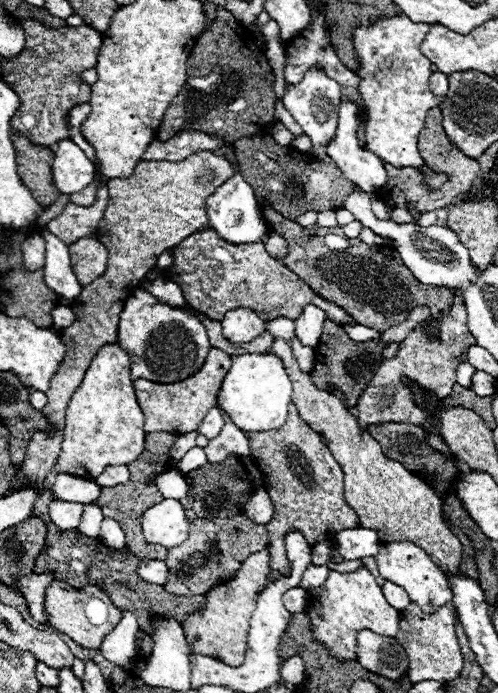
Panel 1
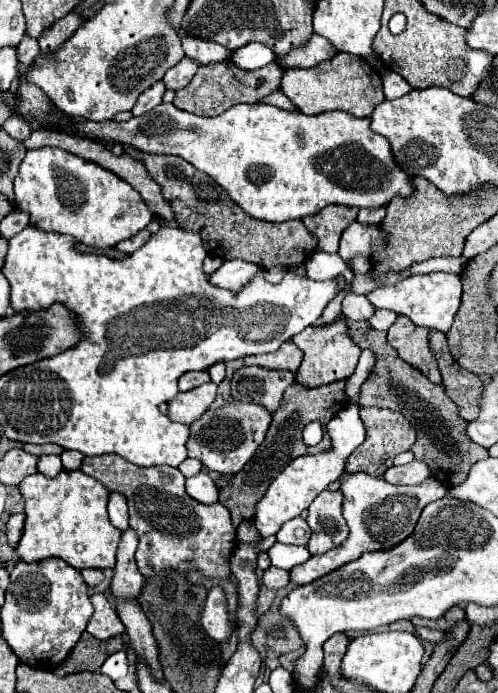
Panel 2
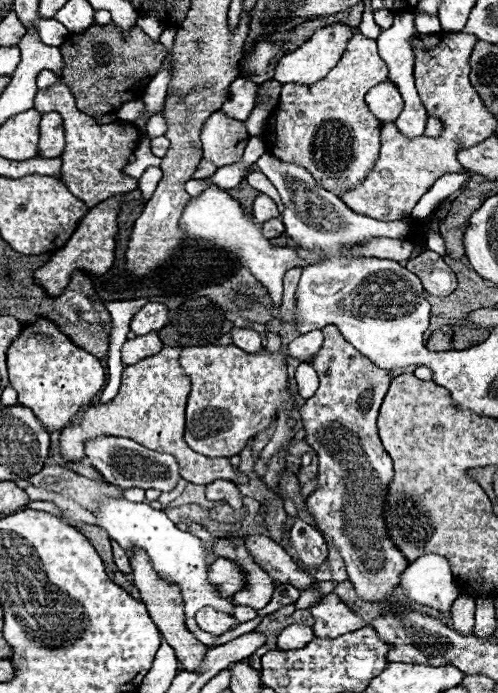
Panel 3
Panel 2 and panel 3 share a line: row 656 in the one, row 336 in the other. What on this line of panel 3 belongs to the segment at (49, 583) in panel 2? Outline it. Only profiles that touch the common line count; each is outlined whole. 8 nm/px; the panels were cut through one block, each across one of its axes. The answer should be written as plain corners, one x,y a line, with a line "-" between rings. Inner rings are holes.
38,320
22,328
20,336
12,342
12,350
8,350
8,372
10,386
16,388
20,404
32,408
48,432
60,432
68,426
76,412
88,406
104,384
102,364
86,350
74,346
48,320

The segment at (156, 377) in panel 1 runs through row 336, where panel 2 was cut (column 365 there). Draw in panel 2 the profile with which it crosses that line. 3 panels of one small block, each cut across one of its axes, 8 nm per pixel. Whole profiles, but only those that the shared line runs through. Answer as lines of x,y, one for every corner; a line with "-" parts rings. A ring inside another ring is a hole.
28,68
20,70
20,82
18,82
18,88
16,88
16,94
18,94
18,108
16,108
16,114
20,118
24,118
26,122
32,122
32,124
38,124
40,128
52,128
52,130
60,130
62,122
68,122
70,124
70,130
72,134
76,134
78,138
90,138
90,140
96,140
96,142
106,142
106,144
122,144
122,146
130,146
134,150
140,150
144,154
174,154
174,156
180,156
184,158
186,162
190,162
192,166
196,166
200,172
212,176
228,194
230,198
242,206
252,218
256,220
266,220
266,222
286,222
286,220
300,220
300,218
306,218
310,214
316,214
318,210
322,210
324,206
328,204
344,204
344,206
356,206
356,208
380,208
380,206
388,206
388,202
394,198
394,196
410,196
414,192
414,176
400,170
400,166
396,166
396,160
392,160
392,148
388,144
388,140
376,132
370,130
370,120
368,118
354,118
352,114
346,114
346,112
324,112
324,114
318,114
318,116
304,116
302,112
286,112
286,110
280,110
276,106
268,106
268,104
236,104
232,106
230,110
226,110
224,114
220,116
214,116
214,118
206,118
206,116
196,116
196,114
190,114
190,112
184,112
184,110
178,110
174,104
160,104
152,110
152,114
144,114
140,118
130,118
128,122
114,122
114,120
108,120
108,122
88,122
84,118
76,118
76,116
68,116
60,110
54,108
54,104
50,102
50,98
34,84
28,84
26,82
26,72

